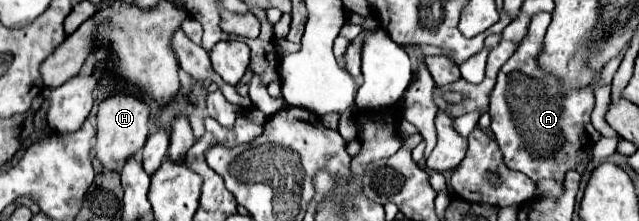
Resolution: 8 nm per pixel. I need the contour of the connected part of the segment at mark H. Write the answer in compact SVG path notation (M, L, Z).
M118 93L108 97L100 103L98 109L98 133L96 133L96 145L94 155L100 161L100 165L108 171L120 171L122 165L132 157L138 155L138 151L144 147L148 139L148 105L128 93Z

